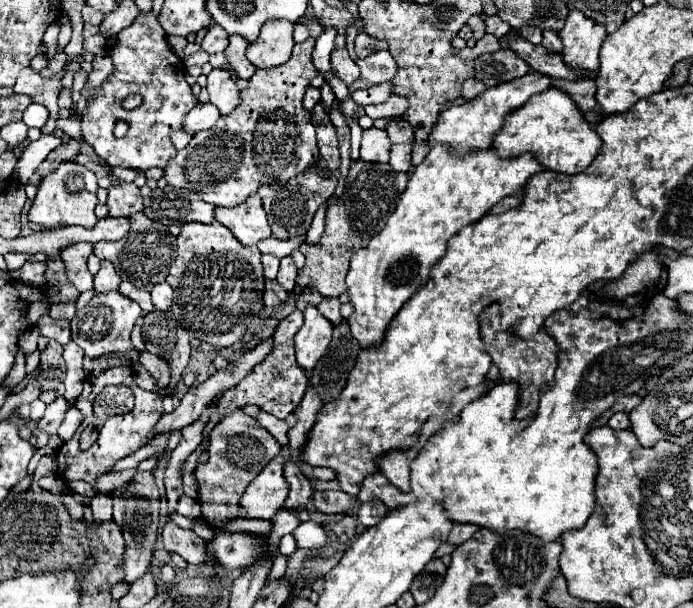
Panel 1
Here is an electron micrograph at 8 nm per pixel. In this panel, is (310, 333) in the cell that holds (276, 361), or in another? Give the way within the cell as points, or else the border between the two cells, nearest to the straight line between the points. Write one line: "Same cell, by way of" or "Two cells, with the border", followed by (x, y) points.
Two cells, with the border (303, 312), (304, 322), (302, 328), (294, 335), (293, 340), (297, 364), (309, 374)

